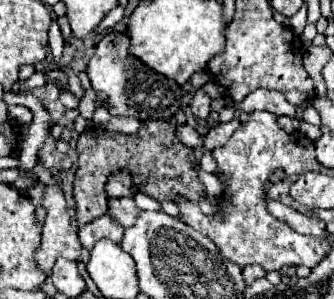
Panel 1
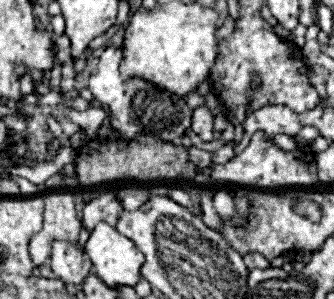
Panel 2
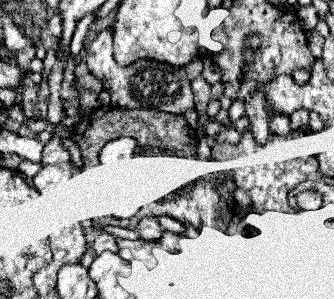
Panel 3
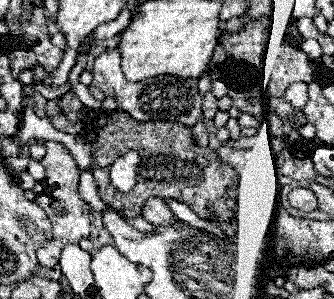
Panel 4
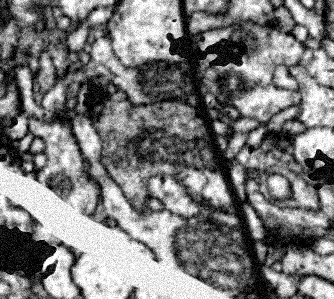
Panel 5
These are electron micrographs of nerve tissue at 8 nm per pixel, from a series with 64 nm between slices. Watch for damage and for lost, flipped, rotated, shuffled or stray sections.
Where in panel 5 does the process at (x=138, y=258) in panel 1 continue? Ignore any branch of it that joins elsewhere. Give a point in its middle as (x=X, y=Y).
(x=208, y=259)

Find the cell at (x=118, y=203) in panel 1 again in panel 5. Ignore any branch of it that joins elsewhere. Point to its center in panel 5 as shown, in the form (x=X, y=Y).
(x=174, y=195)

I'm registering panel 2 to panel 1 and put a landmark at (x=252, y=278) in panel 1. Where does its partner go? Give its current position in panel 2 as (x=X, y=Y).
(x=252, y=269)

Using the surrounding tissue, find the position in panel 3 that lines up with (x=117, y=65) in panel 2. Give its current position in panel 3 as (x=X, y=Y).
(x=113, y=38)

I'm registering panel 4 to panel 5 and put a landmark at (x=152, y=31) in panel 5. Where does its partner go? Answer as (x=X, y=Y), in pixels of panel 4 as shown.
(x=164, y=44)

